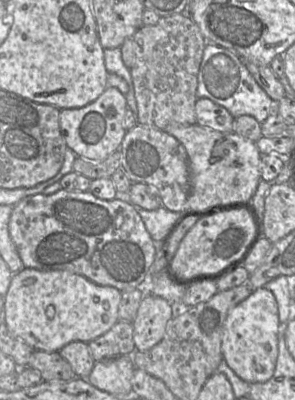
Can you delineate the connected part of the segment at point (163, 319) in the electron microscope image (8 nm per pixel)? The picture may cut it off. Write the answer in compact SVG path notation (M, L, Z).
M154 295L144 296L132 323L136 351L145 352L157 345L175 315L176 307L167 300Z

